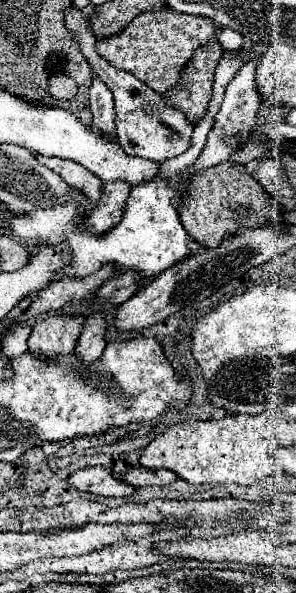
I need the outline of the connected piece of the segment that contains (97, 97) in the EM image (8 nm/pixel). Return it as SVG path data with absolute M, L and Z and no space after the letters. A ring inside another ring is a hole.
M95 78L89 88L89 104L93 112L93 128L101 132L115 132L113 94L99 78Z

